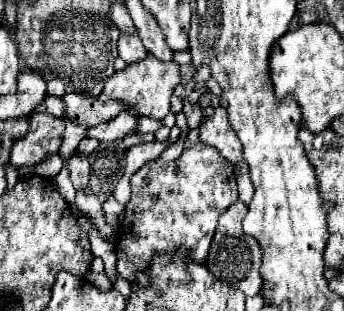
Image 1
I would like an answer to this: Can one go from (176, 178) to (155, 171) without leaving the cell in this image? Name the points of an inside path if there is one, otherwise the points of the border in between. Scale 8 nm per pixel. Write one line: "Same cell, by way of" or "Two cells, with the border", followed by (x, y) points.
Same cell, by way of (163, 180)

